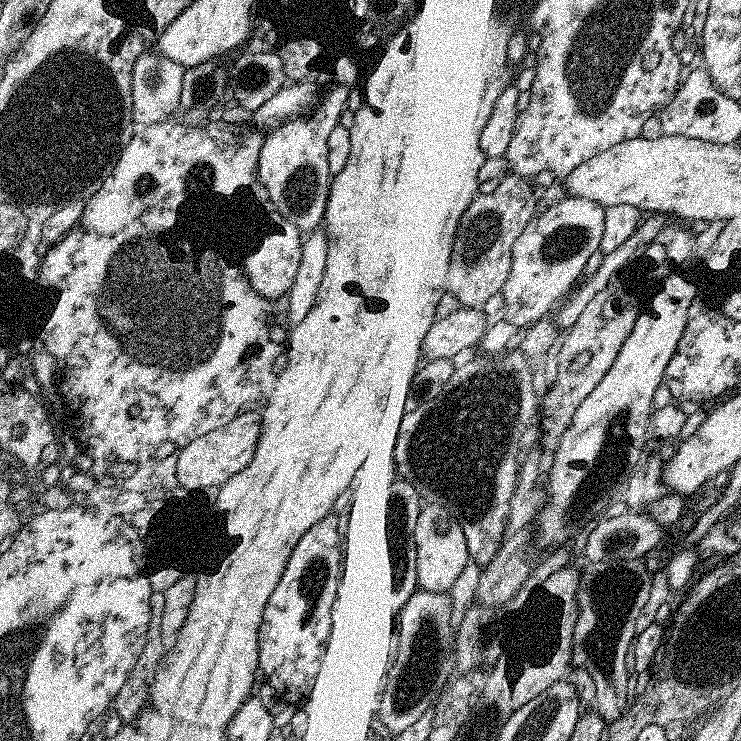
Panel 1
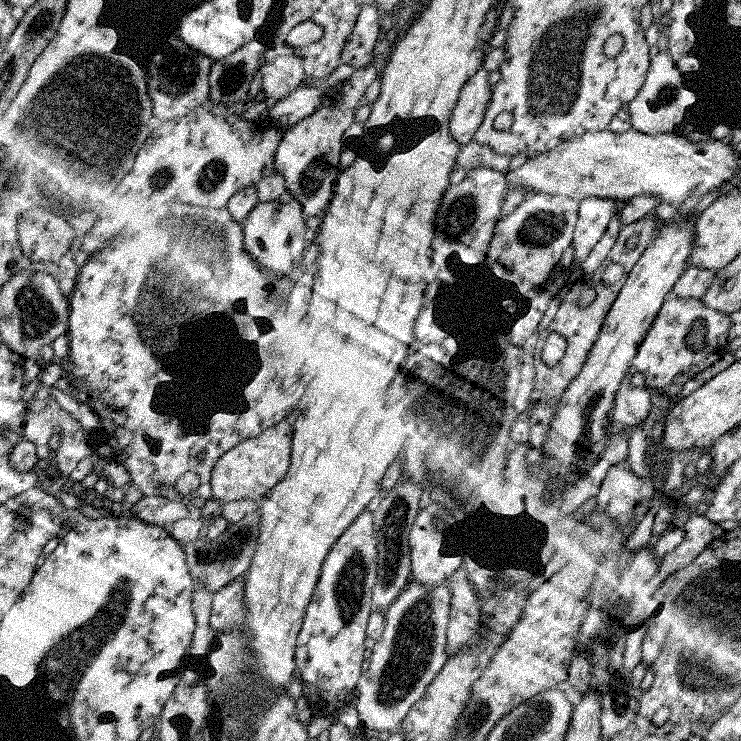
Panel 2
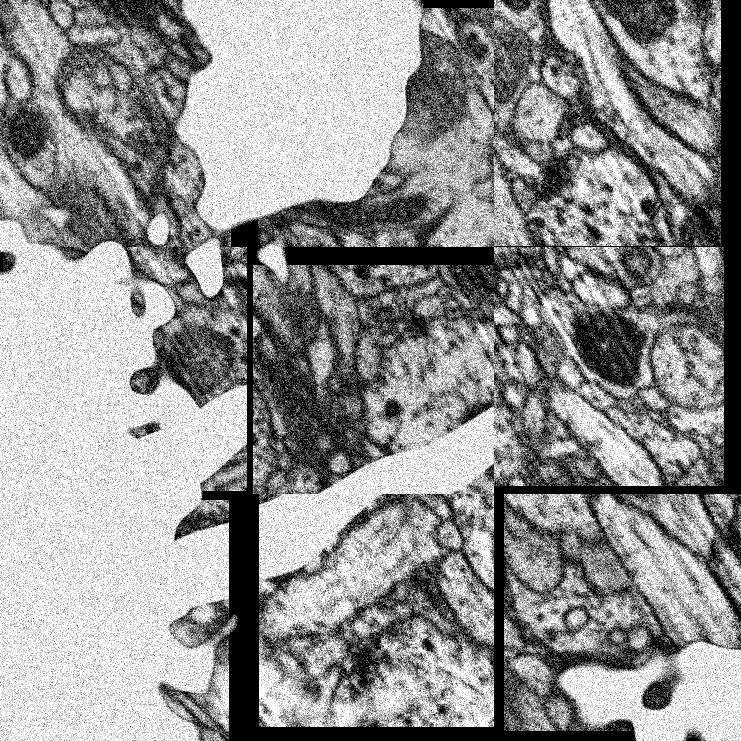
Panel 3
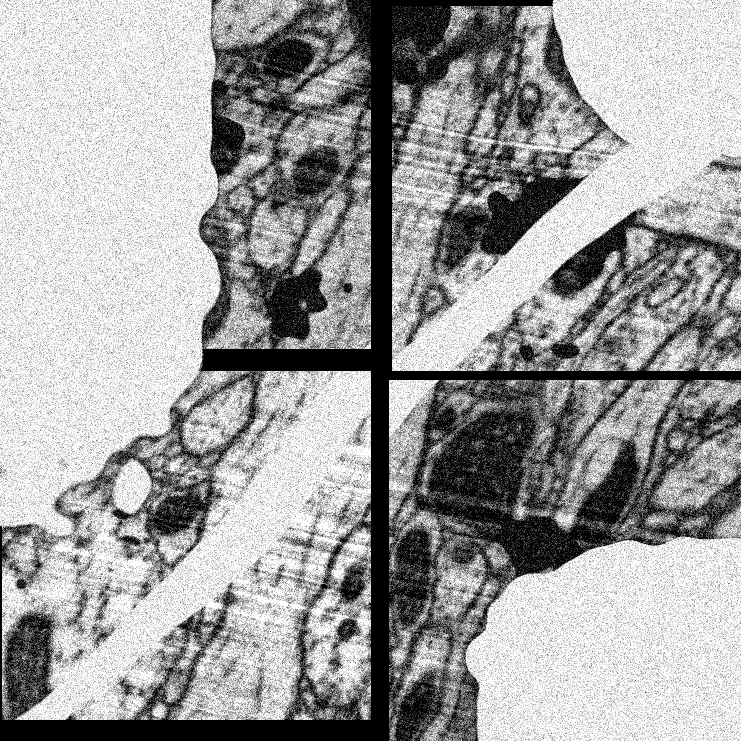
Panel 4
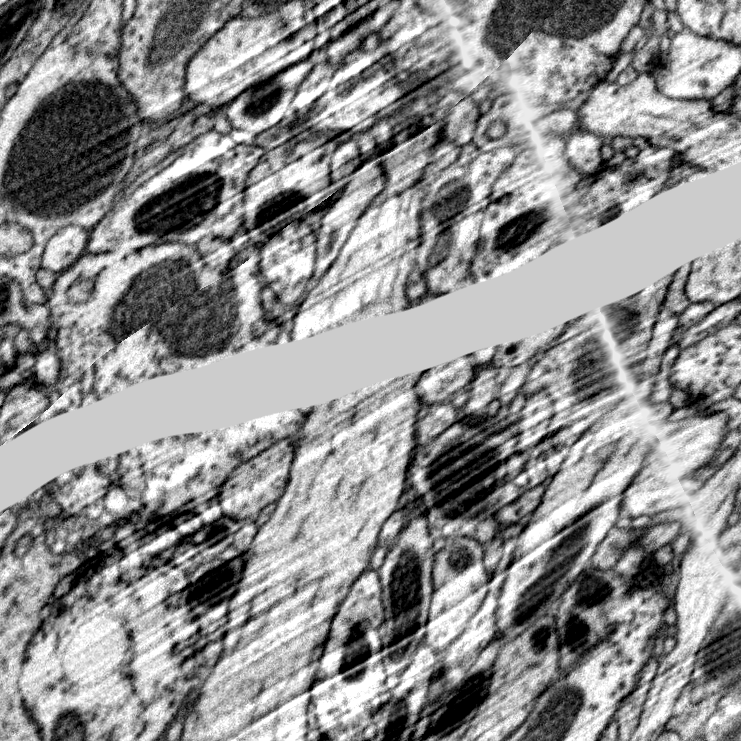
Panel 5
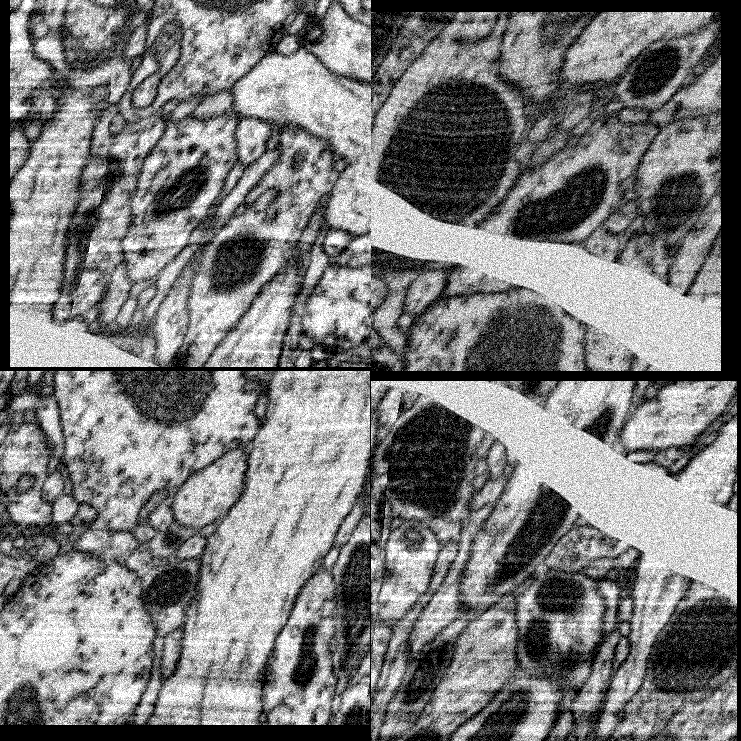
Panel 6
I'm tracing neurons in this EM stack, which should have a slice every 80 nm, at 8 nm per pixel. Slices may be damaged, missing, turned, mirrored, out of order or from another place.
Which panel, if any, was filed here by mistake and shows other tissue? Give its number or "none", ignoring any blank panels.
3

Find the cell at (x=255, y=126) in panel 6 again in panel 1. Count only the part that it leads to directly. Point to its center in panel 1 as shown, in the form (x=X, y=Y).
(x=620, y=223)

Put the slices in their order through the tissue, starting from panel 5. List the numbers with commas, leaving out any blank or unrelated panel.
5, 6, 4, 1, 2

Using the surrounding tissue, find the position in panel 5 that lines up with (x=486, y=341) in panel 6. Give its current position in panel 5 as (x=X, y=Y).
(x=127, y=290)

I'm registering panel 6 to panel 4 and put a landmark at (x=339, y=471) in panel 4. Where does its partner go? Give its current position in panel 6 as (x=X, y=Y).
(x=304, y=505)

